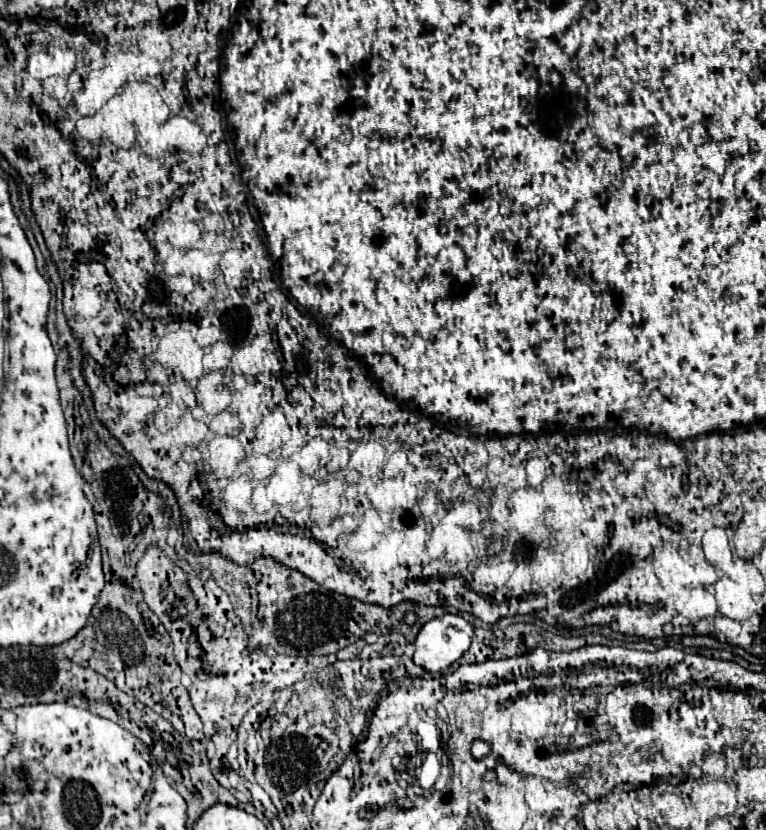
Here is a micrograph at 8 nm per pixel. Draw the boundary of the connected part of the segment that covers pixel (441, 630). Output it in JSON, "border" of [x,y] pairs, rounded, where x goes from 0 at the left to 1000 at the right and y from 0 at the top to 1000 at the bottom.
{"border":[[[584,739],[552,753],[542,770],[542,801],[560,811],[584,806],[604,792],[617,770],[617,753],[602,741]]]}

